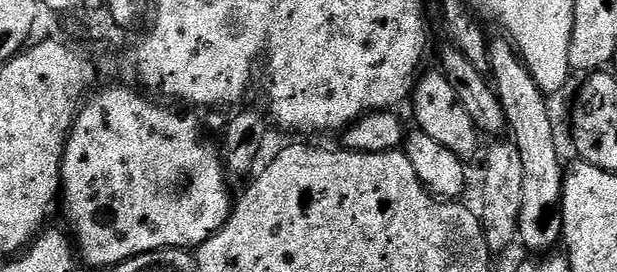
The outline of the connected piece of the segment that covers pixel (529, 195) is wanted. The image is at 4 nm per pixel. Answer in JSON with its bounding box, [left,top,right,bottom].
[489,40,564,255]

